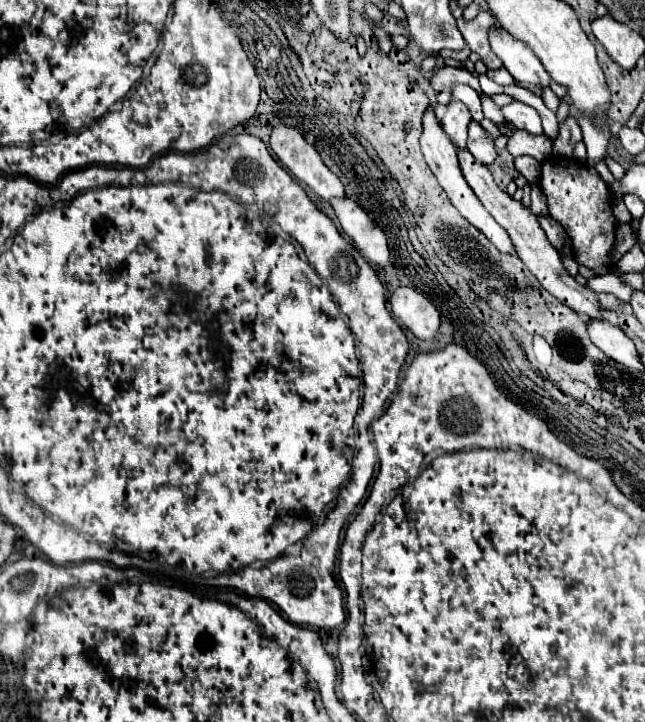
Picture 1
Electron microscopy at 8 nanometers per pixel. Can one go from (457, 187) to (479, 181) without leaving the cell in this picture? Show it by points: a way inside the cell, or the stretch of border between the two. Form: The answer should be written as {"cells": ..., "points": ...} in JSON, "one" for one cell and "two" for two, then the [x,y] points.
{"cells":"two","points":[[457,148],[457,158],[464,179],[466,179],[472,191],[474,191],[476,197],[480,199],[482,205],[490,212],[490,215],[506,229]]}

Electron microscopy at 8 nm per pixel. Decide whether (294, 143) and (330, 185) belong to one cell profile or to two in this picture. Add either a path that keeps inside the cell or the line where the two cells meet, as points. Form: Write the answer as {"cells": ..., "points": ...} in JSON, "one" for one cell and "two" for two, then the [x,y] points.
{"cells":"one","points":[[315,163]]}

